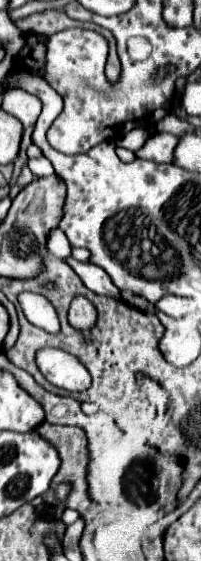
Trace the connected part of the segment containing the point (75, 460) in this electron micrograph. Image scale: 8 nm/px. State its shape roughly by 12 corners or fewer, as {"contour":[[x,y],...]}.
{"contour":[[42,423],[36,431],[60,455],[64,481],[86,485],[86,437],[78,427]]}

